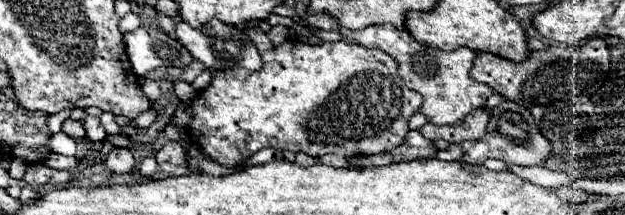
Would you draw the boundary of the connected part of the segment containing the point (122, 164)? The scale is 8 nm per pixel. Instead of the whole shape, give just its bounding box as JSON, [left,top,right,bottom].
[104,149,134,175]

